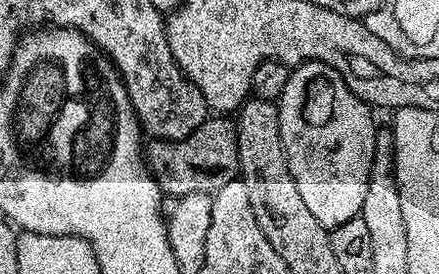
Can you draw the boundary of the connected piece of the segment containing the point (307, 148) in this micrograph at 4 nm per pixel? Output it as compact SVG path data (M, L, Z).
M305 61L303 65L297 66L288 79L288 87L284 87L284 95L278 98L276 104L280 119L280 139L284 139L288 167L308 211L312 211L312 215L316 215L316 219L320 219L322 226L328 230L359 216L364 207L364 194L368 191L368 179L379 130L379 126L374 125L375 114L371 106L350 90L340 71L319 61Z

